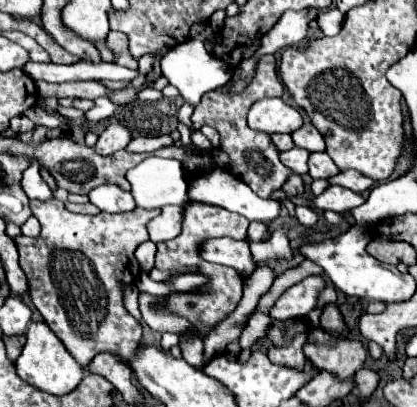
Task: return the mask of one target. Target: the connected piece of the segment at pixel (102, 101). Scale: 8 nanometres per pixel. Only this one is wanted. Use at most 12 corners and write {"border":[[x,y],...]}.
{"border":[[99,97],[85,113],[89,123],[111,117],[119,105]]}

